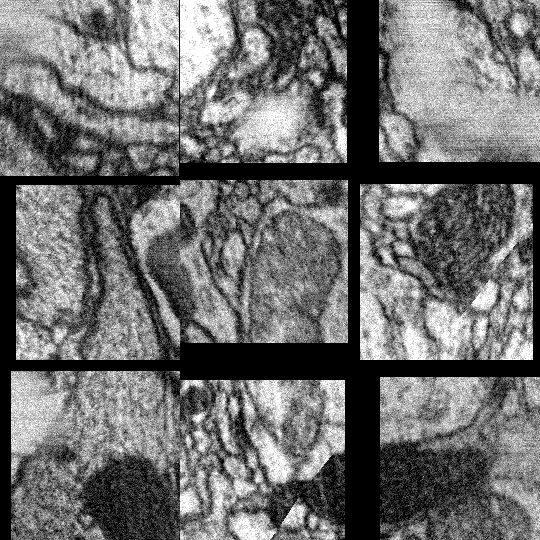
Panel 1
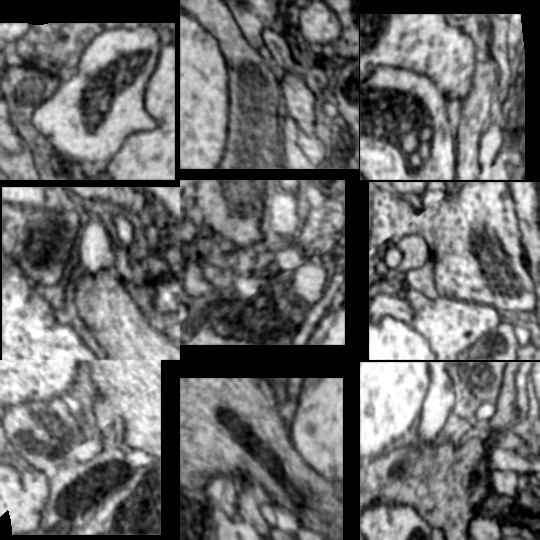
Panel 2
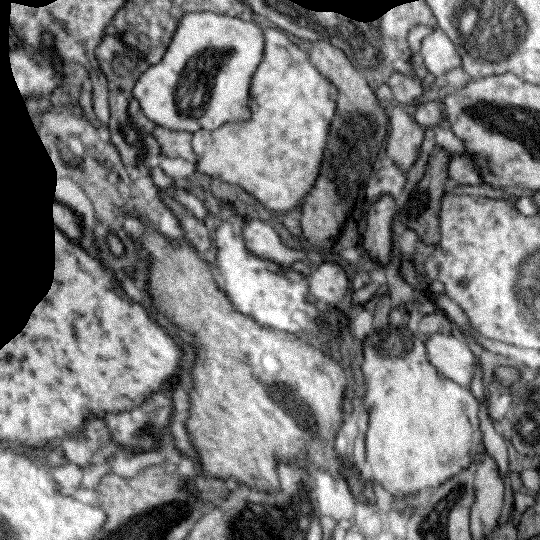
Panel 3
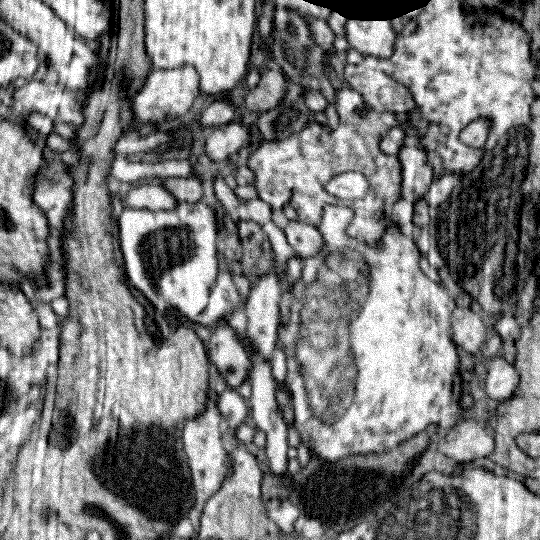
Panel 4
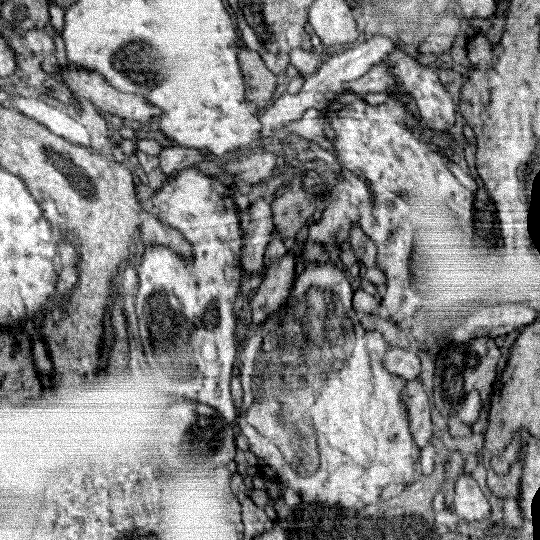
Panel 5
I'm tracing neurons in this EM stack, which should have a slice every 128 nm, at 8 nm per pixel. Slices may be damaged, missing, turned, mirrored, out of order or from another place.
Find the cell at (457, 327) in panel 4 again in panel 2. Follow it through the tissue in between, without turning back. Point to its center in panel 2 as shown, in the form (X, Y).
(383, 305)

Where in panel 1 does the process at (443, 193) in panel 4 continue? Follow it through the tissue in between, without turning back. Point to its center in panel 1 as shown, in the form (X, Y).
(399, 206)

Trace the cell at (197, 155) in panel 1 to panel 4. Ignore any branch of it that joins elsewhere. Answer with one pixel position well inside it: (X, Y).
(259, 211)

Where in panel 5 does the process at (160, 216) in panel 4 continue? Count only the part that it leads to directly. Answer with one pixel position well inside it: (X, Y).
(176, 304)

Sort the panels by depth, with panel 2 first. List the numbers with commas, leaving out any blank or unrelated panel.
2, 3, 5, 1, 4

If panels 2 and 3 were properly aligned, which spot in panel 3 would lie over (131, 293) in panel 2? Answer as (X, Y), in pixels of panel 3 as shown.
(230, 288)

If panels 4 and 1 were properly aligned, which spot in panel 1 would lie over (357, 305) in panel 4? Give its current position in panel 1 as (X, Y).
(312, 294)

